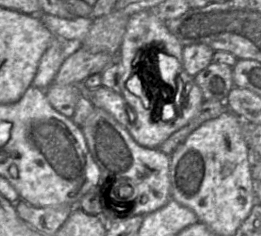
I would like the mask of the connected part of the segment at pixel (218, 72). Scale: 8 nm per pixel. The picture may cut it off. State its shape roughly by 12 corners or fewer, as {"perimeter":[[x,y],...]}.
{"perimeter":[[212,62],[193,78],[204,100],[226,101],[232,68]]}

